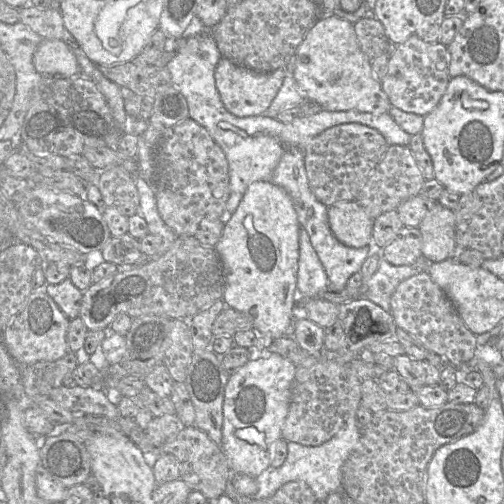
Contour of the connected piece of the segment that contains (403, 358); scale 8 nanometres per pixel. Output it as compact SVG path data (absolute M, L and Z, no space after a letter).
M406 354L394 358L394 367L414 392L439 384L442 371L442 367L437 367L427 360L413 359Z

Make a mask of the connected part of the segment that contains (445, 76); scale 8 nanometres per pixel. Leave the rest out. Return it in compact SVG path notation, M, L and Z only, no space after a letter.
M414 34L404 43L393 46L381 85L392 106L424 117L439 104L449 80L448 47L440 41L425 42Z

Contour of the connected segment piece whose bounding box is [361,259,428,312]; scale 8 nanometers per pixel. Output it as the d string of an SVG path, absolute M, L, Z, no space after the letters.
M381 259L377 271L366 285L362 285L362 296L380 306L385 311L391 311L391 297L397 286L409 277L428 271L412 266L394 266Z

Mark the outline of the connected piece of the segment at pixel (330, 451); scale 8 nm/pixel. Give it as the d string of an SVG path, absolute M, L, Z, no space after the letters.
M351 416L346 424L327 442L319 446L304 446L296 442L287 442L287 457L282 466L269 467L256 480L258 491L255 498L266 500L284 484L291 481L302 481L312 490L316 498L325 503L327 497L333 492L343 492L342 467L358 443L361 428L357 417Z

